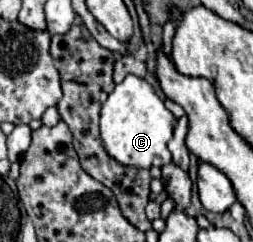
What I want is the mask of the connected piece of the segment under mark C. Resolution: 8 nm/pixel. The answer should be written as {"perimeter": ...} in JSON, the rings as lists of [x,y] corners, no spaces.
{"perimeter":[[[127,75],[119,85],[115,85],[101,109],[103,147],[115,161],[129,167],[151,169],[171,163],[167,141],[173,135],[173,125],[175,119],[157,97],[155,89],[145,79],[139,79],[135,75]]]}

